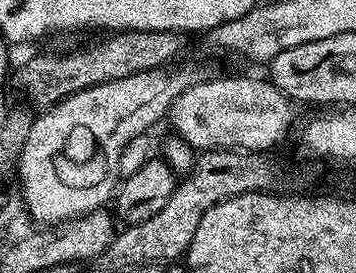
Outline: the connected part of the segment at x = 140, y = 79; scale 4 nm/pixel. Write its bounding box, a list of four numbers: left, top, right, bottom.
[17,65,217,227]

